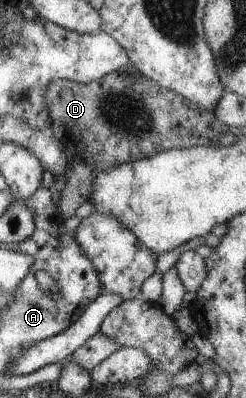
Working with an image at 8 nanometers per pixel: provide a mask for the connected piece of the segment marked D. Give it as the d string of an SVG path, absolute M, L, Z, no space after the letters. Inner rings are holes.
M116 71L98 81L77 83L74 81L52 81L45 92L45 99L51 116L50 134L63 144L68 166L65 172L65 188L61 190L58 210L66 216L74 216L79 205L89 200L89 192L97 174L122 163L151 157L168 149L187 149L195 146L214 147L220 134L228 132L228 126L220 124L212 111L202 114L199 108L190 104L183 96L170 88L163 88L157 82L136 77L123 71ZM208 118L208 132L192 132L198 120Z

